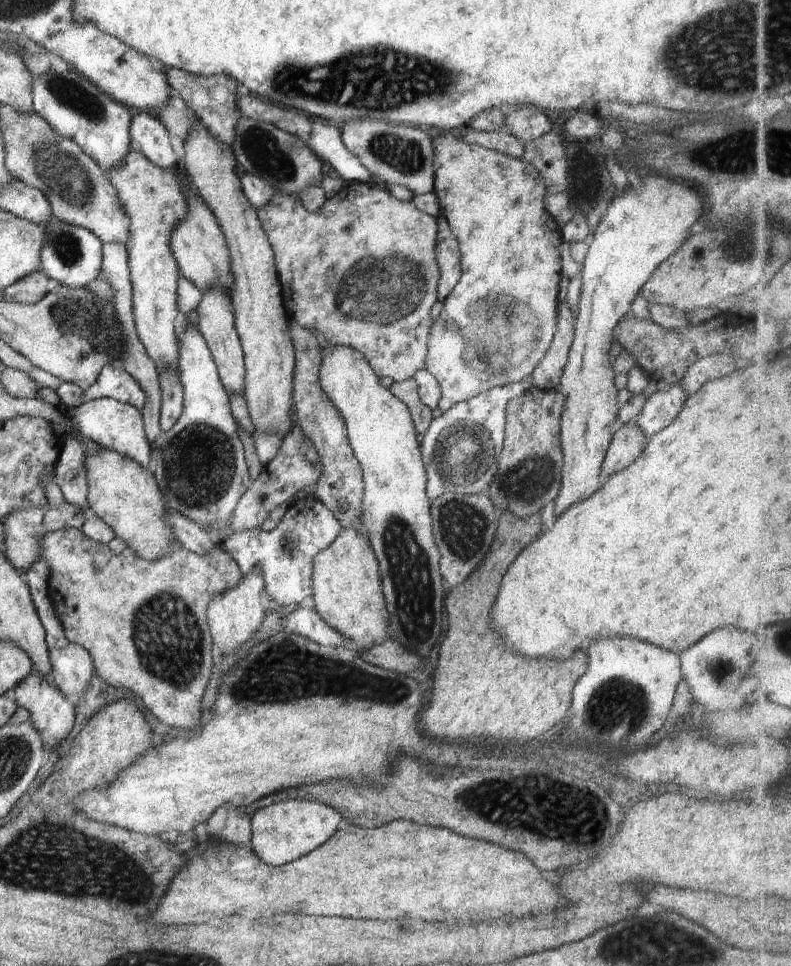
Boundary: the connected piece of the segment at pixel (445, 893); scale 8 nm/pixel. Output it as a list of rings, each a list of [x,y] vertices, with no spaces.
[[[395,820],[382,826],[382,828],[374,828],[374,830],[364,830],[364,828],[356,828],[346,824],[346,828],[340,828],[324,846],[320,846],[318,850],[310,852],[308,856],[292,862],[292,864],[282,865],[281,867],[266,866],[259,856],[254,854],[250,844],[241,847],[235,847],[225,842],[214,841],[209,836],[206,838],[191,837],[194,841],[203,840],[202,844],[186,853],[188,856],[188,866],[184,870],[178,872],[178,876],[174,878],[172,886],[168,888],[166,896],[162,898],[160,908],[154,914],[154,922],[162,922],[162,924],[198,924],[198,922],[208,922],[210,918],[222,918],[222,916],[248,916],[248,918],[262,918],[262,916],[274,916],[274,914],[286,914],[286,912],[300,912],[300,914],[314,914],[314,916],[350,916],[350,918],[376,918],[376,920],[398,920],[398,918],[412,918],[412,920],[454,920],[458,918],[458,912],[474,912],[474,914],[486,914],[492,910],[498,912],[512,912],[512,914],[540,914],[540,912],[554,912],[560,908],[567,908],[569,902],[566,898],[554,888],[554,884],[546,882],[540,876],[540,870],[520,852],[510,852],[504,850],[496,844],[484,842],[484,840],[470,840],[470,838],[462,838],[456,836],[450,830],[442,830],[442,828],[430,828],[430,826],[418,826],[414,822],[408,820]]]

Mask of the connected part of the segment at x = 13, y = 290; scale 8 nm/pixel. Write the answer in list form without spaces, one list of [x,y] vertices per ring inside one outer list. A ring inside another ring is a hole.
[[[40,270],[3,289],[3,300],[25,305],[35,303],[44,298],[45,294],[55,291],[58,285],[59,282]]]

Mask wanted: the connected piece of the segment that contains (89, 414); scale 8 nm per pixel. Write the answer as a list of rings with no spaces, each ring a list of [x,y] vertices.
[[[100,397],[75,407],[75,414],[69,419],[82,436],[97,442],[104,449],[115,450],[118,454],[134,460],[143,469],[151,469],[151,448],[145,435],[143,414],[138,412],[135,406],[108,397]]]

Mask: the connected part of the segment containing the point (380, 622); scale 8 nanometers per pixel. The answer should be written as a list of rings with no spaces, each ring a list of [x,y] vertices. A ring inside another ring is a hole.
[[[343,529],[330,546],[314,557],[313,569],[310,604],[328,626],[350,639],[357,649],[371,649],[392,638],[379,562],[362,530]]]

